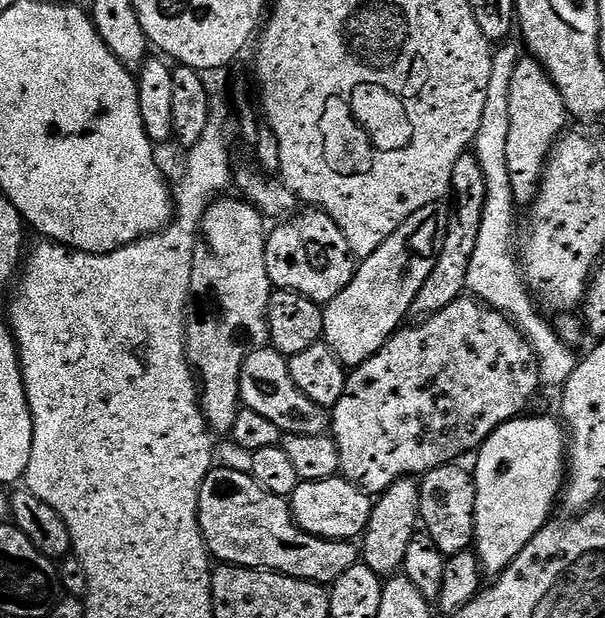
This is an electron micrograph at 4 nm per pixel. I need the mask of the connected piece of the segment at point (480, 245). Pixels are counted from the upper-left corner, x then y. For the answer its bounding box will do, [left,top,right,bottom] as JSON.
[467,39,577,387]

